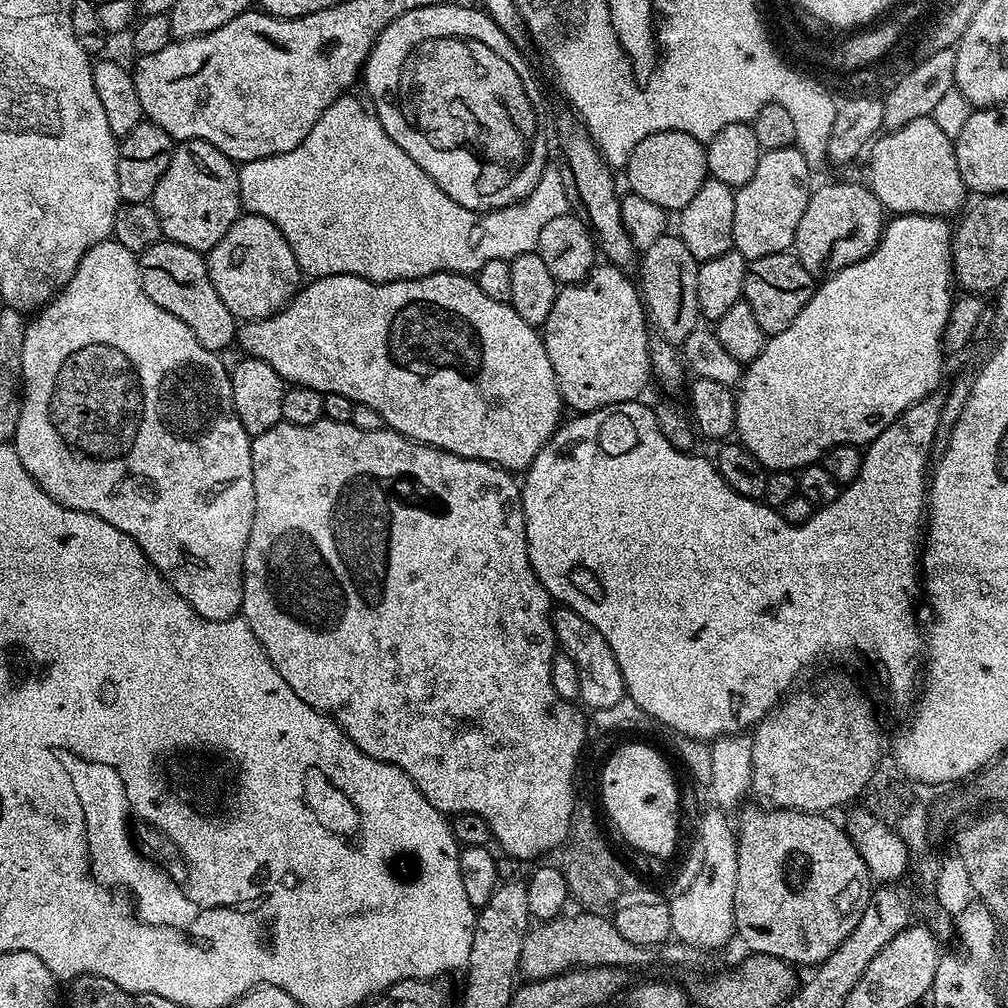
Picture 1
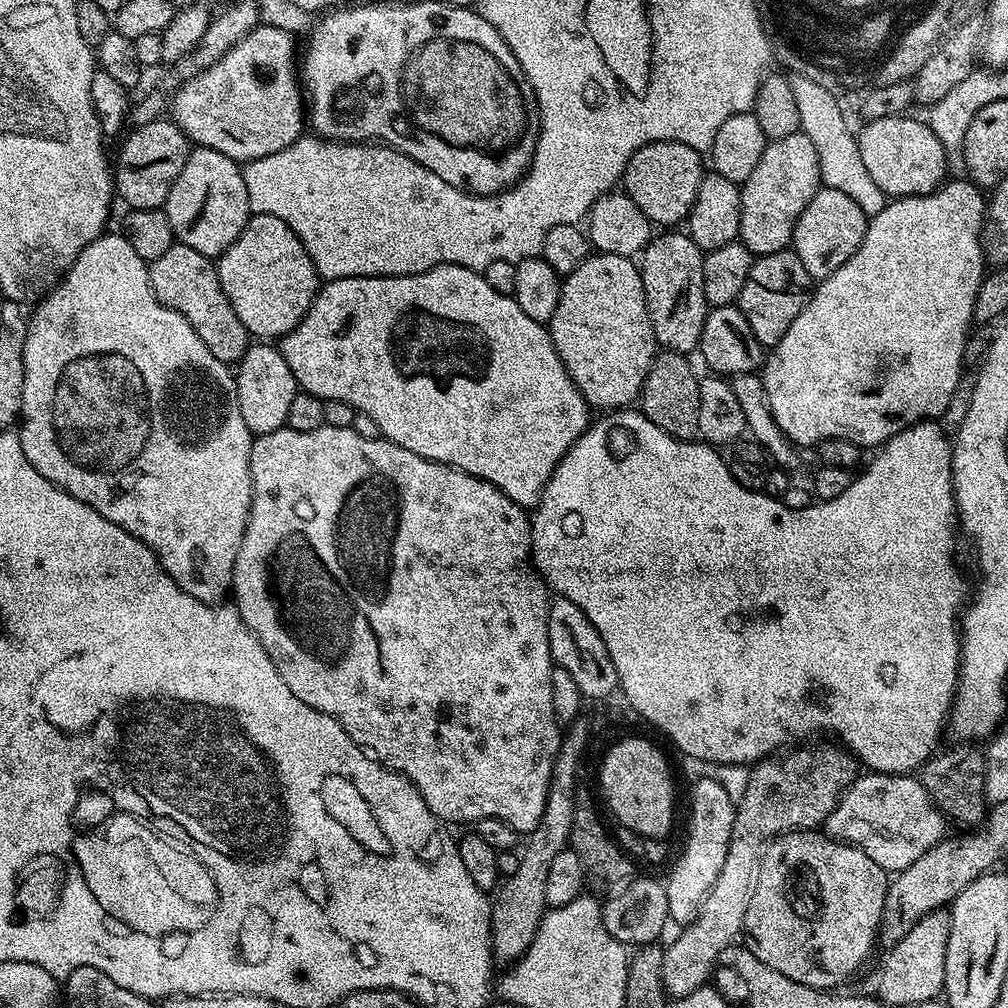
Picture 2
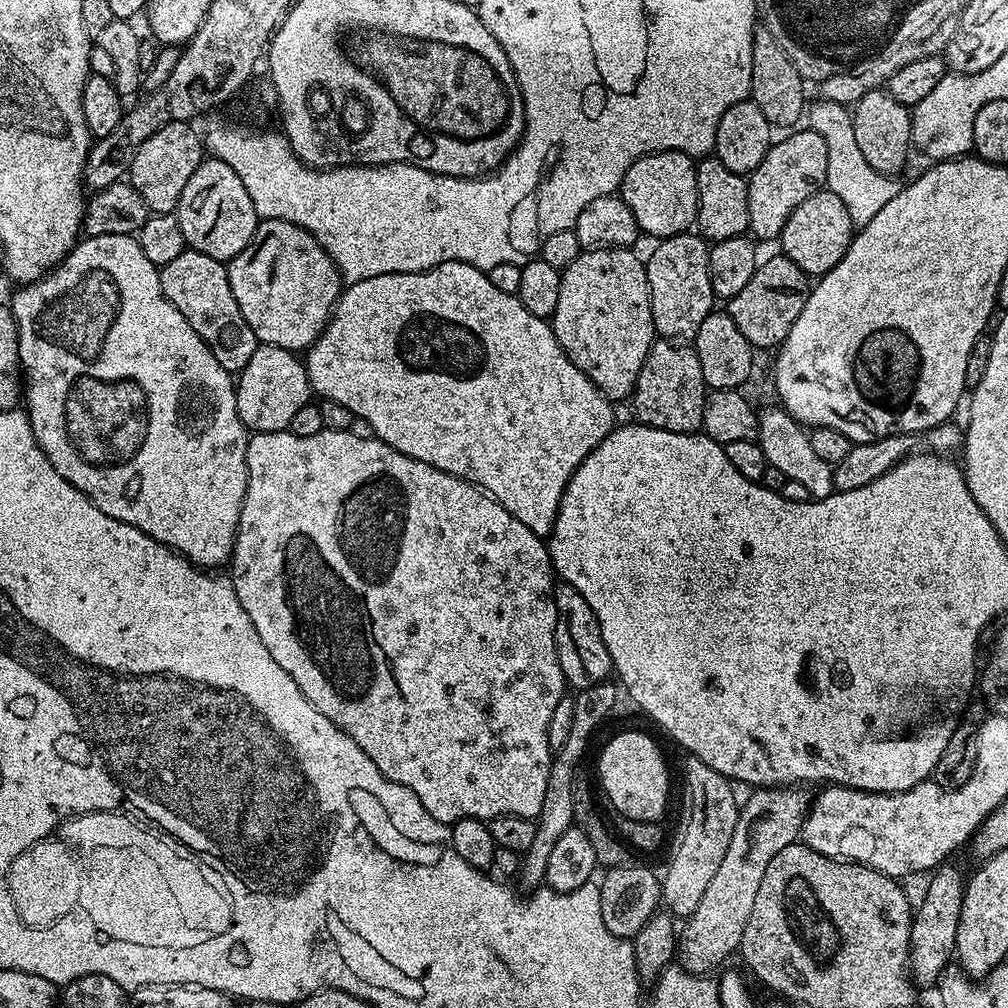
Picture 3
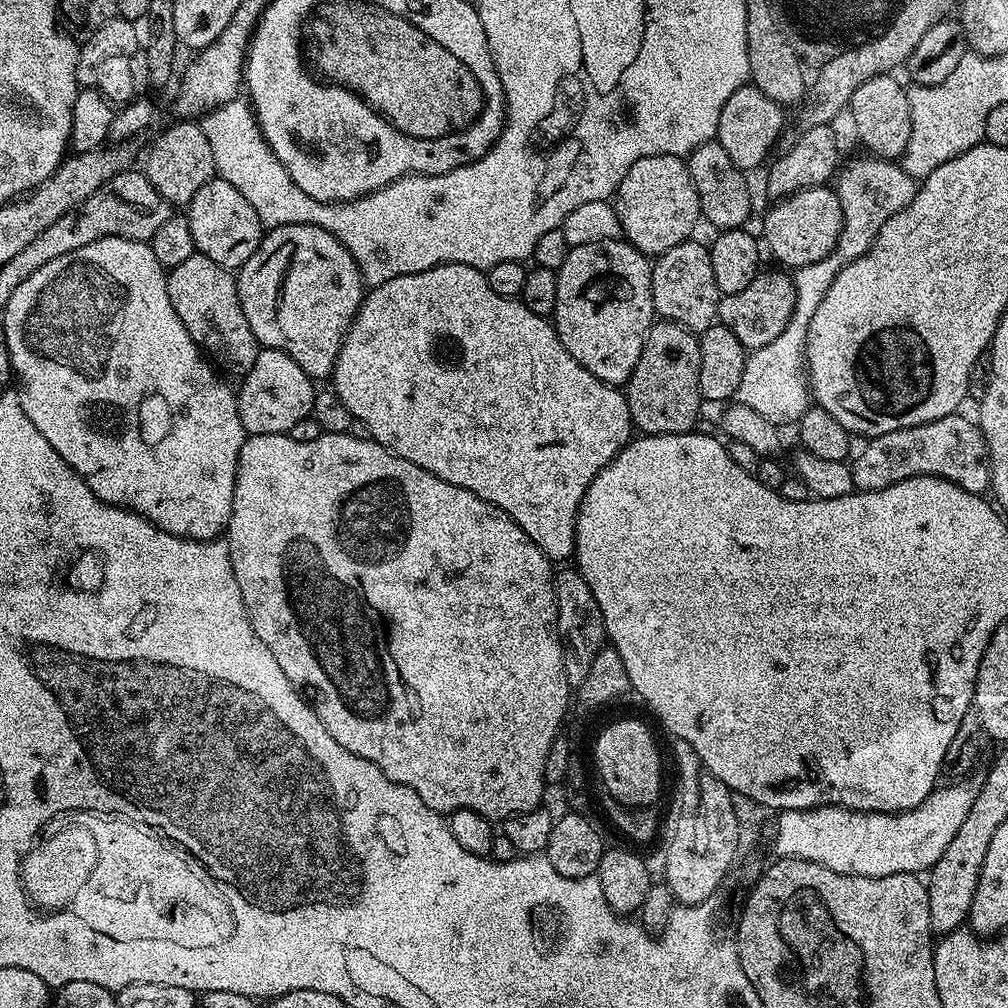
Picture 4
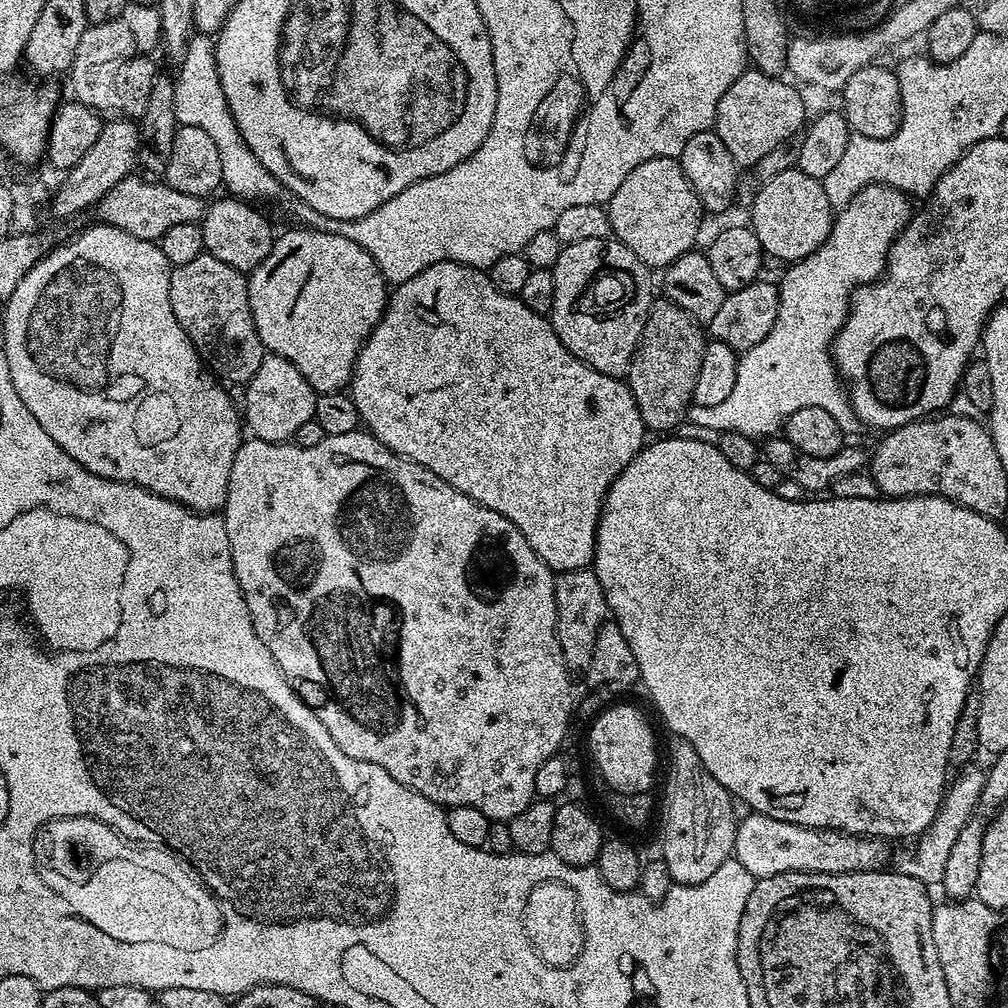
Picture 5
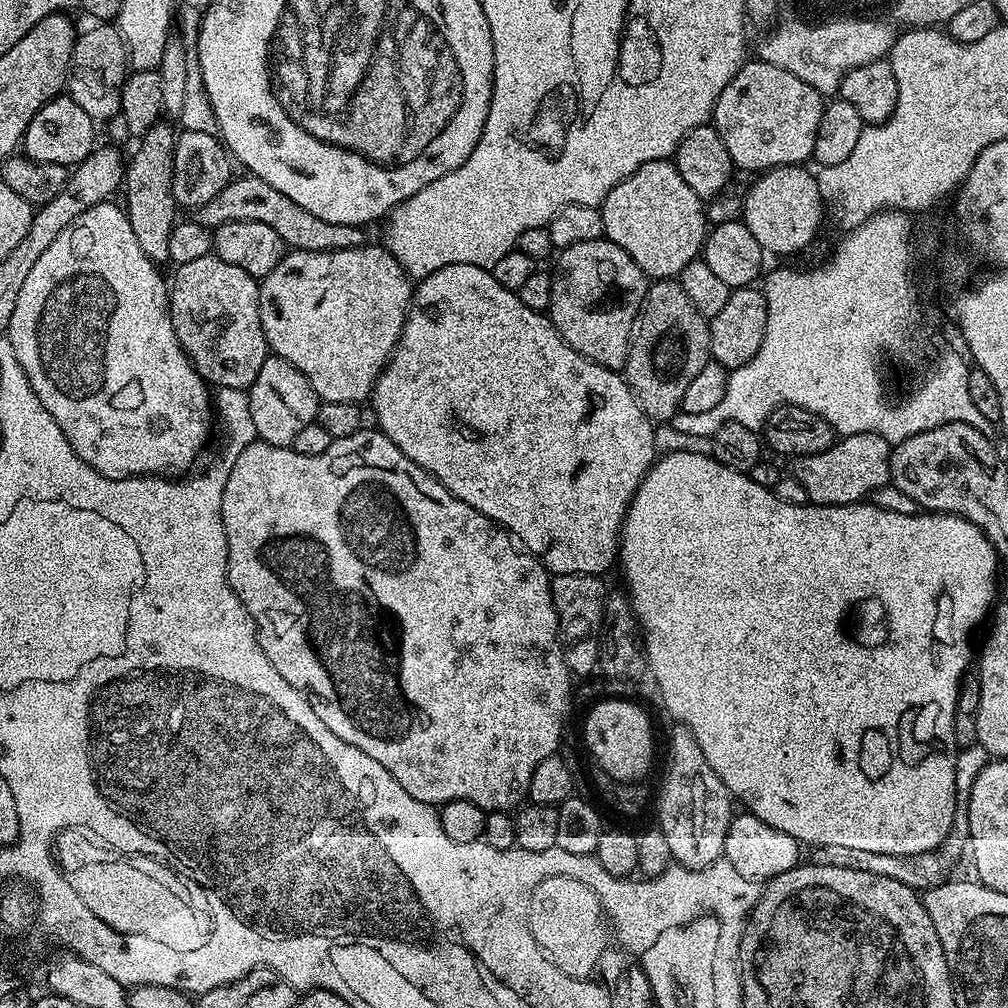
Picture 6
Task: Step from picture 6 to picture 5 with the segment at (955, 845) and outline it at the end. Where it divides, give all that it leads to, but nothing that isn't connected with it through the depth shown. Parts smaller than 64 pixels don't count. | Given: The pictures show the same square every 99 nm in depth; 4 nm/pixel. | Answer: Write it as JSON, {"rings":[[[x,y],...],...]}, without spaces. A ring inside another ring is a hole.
{"rings":[[[976,764],[963,765],[957,771],[958,776],[955,775],[945,789],[943,802],[936,811],[934,822],[917,839],[918,844],[912,850],[902,852],[897,856],[896,864],[894,864],[895,871],[906,874],[907,877],[918,878],[929,886],[939,885],[946,868],[947,855],[950,854],[951,847],[957,841],[959,831],[979,809],[987,773],[983,767],[980,769],[977,766]]]}

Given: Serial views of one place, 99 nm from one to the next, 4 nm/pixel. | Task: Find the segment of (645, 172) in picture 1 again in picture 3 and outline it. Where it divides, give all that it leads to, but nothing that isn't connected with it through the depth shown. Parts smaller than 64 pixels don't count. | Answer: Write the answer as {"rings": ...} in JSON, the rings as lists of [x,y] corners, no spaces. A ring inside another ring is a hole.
{"rings":[[[651,152],[626,170],[618,195],[630,206],[636,225],[645,237],[679,236],[695,225],[698,210],[696,165],[697,161],[684,152]]]}

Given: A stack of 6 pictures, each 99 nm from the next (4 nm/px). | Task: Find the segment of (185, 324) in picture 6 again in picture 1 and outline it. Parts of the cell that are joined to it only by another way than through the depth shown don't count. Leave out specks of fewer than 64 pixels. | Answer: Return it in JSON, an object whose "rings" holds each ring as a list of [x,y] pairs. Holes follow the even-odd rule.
{"rings":[[[161,239],[145,252],[139,253],[140,285],[150,298],[150,302],[158,302],[162,310],[174,314],[194,333],[194,338],[206,350],[220,354],[223,348],[233,347],[238,336],[238,321],[226,310],[226,302],[218,298],[218,290],[214,290],[214,282],[210,282],[207,259],[193,248],[182,246],[173,240]]]}

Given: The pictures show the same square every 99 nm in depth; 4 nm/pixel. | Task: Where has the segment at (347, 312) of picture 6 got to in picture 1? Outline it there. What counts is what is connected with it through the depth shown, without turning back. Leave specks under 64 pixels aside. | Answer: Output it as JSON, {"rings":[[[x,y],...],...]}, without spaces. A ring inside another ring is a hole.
{"rings":[[[253,212],[237,216],[230,230],[222,234],[218,246],[214,246],[206,253],[206,259],[210,282],[214,282],[214,290],[218,290],[218,298],[226,302],[226,310],[230,310],[230,314],[240,322],[261,320],[274,312],[280,312],[296,295],[302,284],[300,267],[294,258],[294,252],[290,250],[290,244],[286,242],[286,238],[282,238],[282,230],[278,230],[274,222]]]}

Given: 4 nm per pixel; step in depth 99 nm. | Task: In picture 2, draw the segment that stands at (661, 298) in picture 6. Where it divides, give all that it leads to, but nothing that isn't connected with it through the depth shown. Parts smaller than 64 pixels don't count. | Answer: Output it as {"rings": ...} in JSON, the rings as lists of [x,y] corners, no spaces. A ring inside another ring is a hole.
{"rings":[[[667,350],[661,351],[653,360],[650,370],[646,374],[644,389],[640,391],[638,397],[639,411],[643,412],[646,418],[650,418],[650,422],[654,422],[654,426],[666,430],[666,434],[679,440],[692,440],[698,433],[698,386],[700,381],[697,373],[692,373],[688,360],[687,355]]]}

